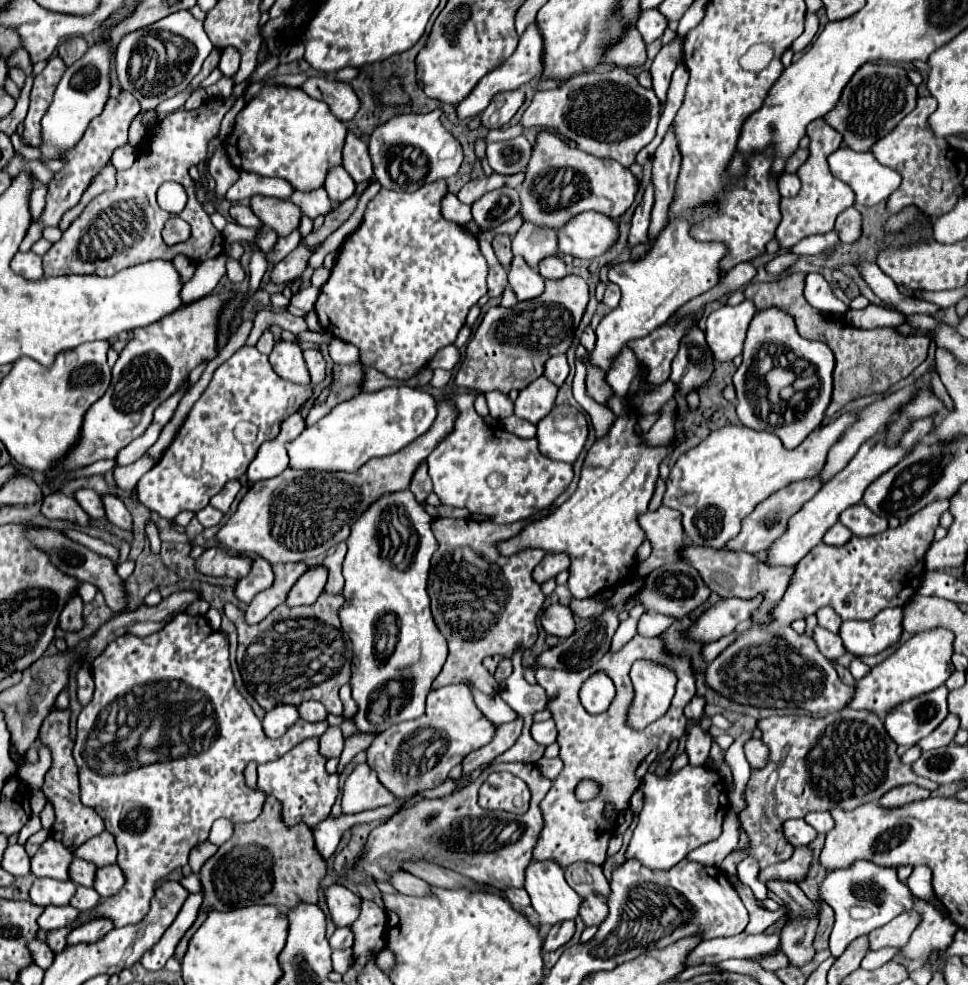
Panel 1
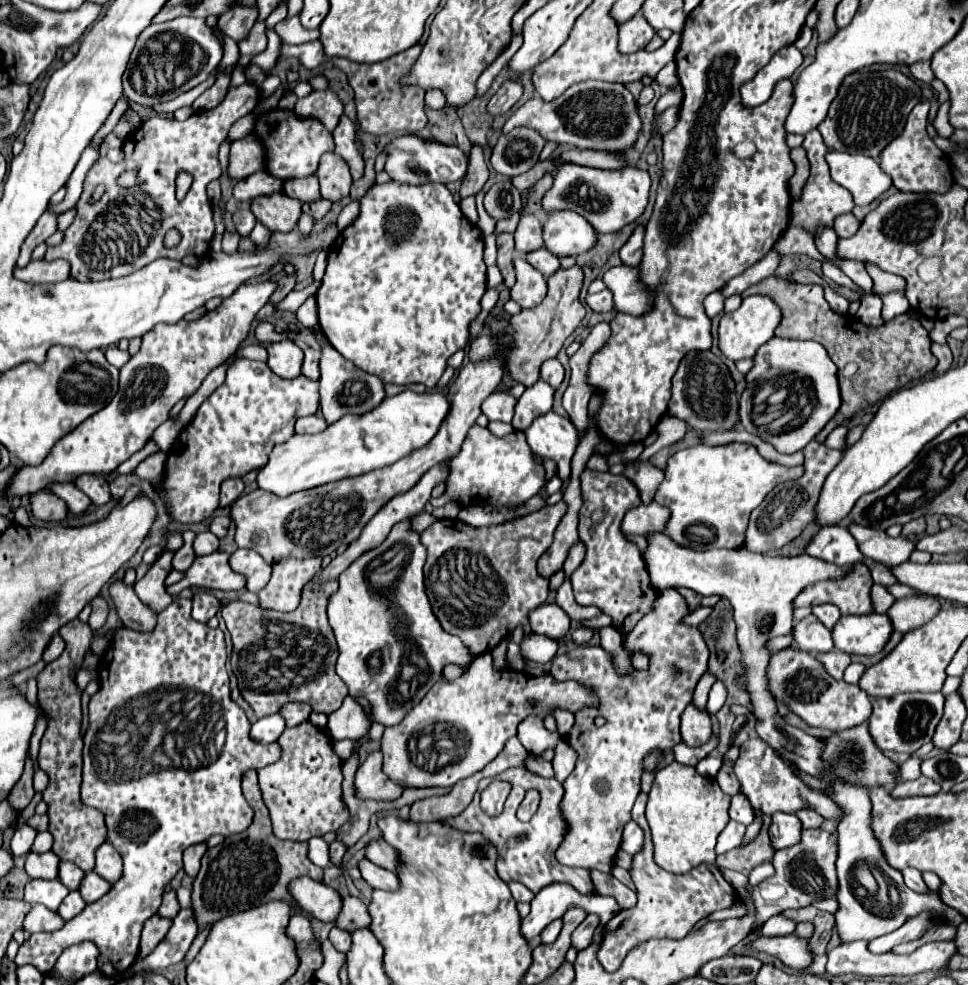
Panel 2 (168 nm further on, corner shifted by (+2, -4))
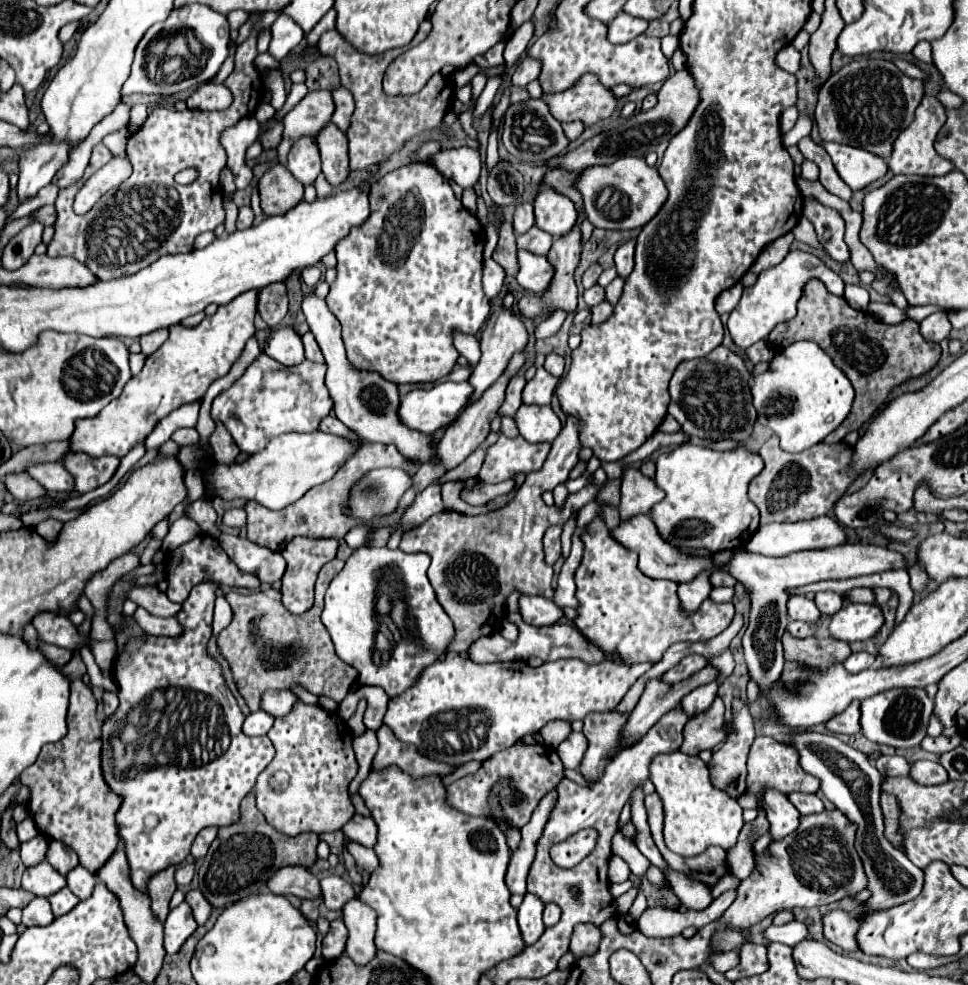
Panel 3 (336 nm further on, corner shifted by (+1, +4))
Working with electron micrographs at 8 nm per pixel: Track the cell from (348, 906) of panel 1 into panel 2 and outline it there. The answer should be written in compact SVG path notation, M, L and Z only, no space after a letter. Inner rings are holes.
M300 876L290 882L288 890L292 892L292 900L298 908L322 922L334 922L336 914L342 908L342 898L336 890L308 876Z

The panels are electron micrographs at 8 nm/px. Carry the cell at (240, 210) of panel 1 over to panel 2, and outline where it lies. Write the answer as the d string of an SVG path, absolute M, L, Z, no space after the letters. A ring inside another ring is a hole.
M238 210L238 212L234 212L232 220L234 220L234 226L236 226L240 236L248 236L252 232L254 224L256 224L256 218L254 218L254 214L250 210Z

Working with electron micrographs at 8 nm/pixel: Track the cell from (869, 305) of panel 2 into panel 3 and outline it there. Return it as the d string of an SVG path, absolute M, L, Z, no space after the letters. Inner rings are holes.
M907 306L903 312L905 312L907 318L911 318L911 320L915 320L915 322L921 322L921 320L927 318L929 314L937 312L937 308L935 308L935 306Z

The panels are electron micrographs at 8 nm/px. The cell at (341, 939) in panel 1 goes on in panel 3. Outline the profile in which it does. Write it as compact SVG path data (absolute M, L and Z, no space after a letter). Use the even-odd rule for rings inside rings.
M337 918L331 922L329 934L323 938L323 958L329 960L341 956L345 950L345 942L347 942L347 928L343 924L343 918Z

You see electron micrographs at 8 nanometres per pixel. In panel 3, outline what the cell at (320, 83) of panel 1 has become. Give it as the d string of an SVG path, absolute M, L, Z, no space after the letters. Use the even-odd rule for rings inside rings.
M313 90L309 92L291 112L285 114L283 124L283 140L277 146L277 162L285 166L287 154L297 138L317 136L331 120L335 112L335 104L329 90Z

